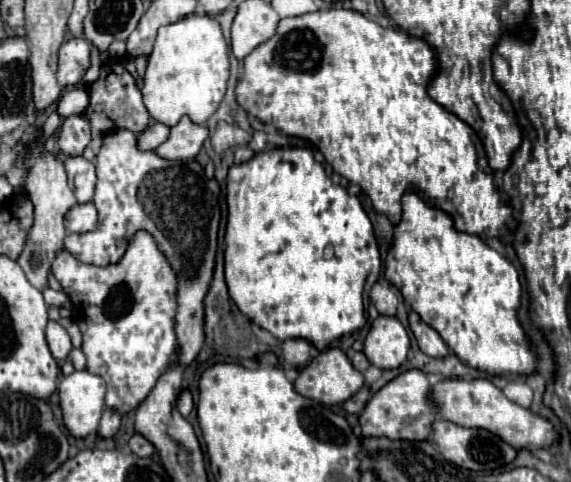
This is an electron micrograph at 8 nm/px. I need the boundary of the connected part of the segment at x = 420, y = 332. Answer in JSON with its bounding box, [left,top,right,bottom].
[409,310,449,358]

